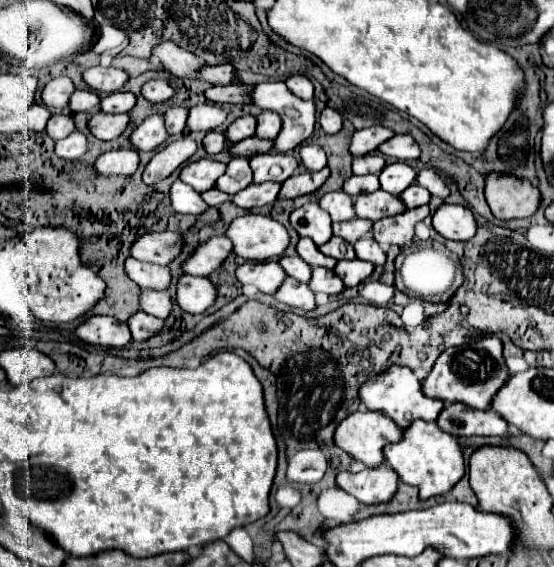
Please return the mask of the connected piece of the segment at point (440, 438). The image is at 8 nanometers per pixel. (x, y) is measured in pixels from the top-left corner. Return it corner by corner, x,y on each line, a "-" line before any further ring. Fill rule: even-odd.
415,420
411,428
403,428
401,442
387,444
387,448
383,448
383,456
385,462
397,472
399,480
419,488
419,497
422,500
449,492
465,474
463,452
457,438
443,432
435,422

